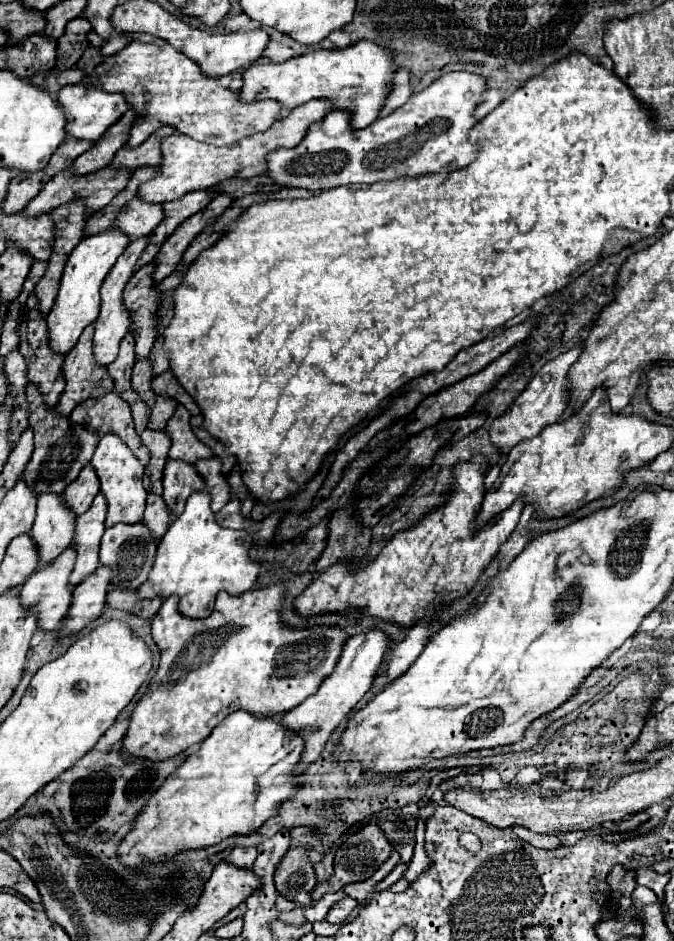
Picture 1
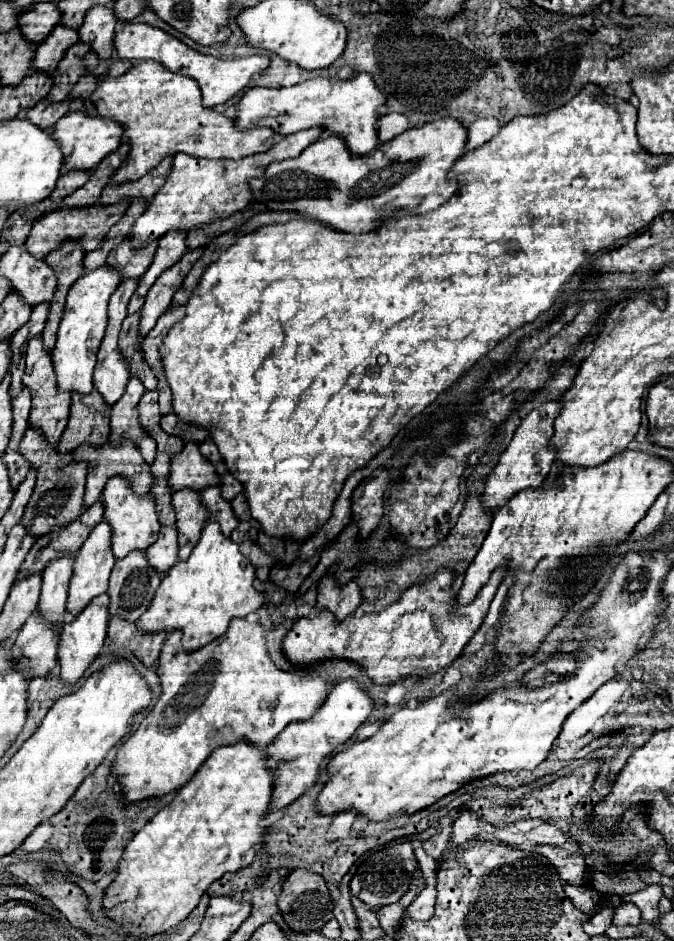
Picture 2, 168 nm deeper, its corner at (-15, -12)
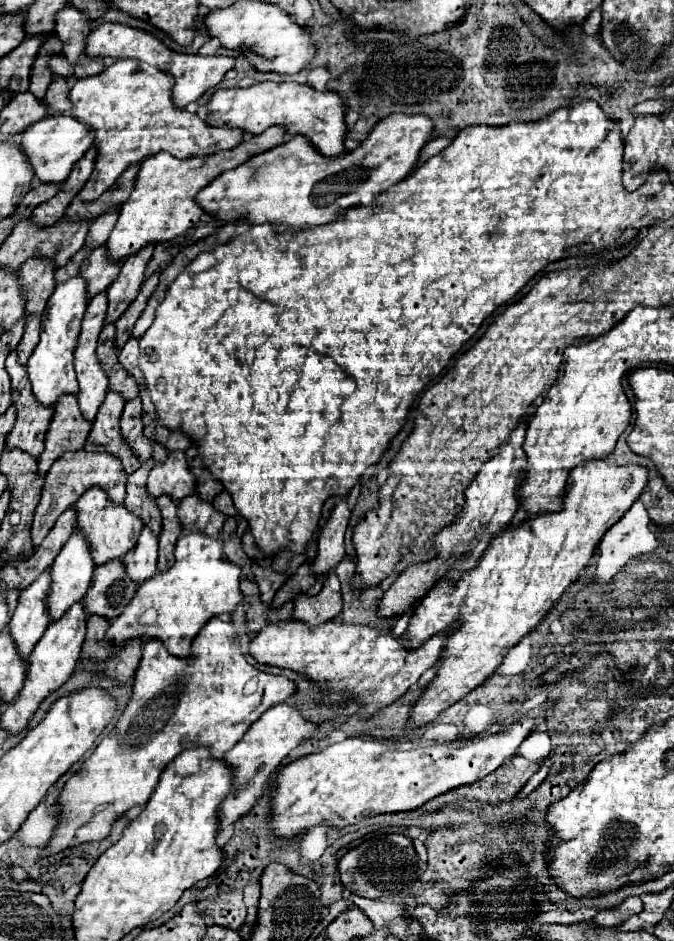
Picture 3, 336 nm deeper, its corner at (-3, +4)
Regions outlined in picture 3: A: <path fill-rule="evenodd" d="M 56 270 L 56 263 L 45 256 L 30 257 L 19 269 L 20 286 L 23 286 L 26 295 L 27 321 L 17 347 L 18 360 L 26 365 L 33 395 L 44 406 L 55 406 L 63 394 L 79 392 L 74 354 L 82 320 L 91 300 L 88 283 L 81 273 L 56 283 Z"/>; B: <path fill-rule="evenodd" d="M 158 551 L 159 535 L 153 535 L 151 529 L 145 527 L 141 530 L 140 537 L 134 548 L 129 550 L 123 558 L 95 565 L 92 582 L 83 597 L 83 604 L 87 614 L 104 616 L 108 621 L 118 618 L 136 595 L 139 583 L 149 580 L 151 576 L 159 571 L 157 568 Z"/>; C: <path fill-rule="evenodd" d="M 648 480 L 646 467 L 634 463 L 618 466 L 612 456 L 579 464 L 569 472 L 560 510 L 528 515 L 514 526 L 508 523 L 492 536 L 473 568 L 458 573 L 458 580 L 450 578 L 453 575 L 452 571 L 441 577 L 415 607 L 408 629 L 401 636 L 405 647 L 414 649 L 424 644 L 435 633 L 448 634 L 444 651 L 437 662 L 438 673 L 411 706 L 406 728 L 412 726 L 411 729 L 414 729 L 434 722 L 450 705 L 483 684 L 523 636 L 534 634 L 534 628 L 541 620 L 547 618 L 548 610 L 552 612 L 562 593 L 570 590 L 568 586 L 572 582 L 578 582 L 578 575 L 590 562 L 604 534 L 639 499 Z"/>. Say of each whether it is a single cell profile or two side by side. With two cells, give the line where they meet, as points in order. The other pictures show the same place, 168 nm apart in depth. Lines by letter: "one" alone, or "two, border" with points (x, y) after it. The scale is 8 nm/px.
A: two, border (57, 283), (47, 299), (42, 315), (39, 339), (26, 360), (26, 364)
B: two, border (121, 558), (127, 574), (138, 583)
C: one

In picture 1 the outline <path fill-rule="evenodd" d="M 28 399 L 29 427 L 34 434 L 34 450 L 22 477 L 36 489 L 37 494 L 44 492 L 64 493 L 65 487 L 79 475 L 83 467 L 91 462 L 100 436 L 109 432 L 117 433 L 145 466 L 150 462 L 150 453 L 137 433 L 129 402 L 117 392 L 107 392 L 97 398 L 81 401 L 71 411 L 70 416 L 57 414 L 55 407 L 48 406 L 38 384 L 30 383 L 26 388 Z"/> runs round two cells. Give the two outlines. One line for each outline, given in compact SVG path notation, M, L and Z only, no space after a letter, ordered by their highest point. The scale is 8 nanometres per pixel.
M38 384L28 385L26 397L28 399L28 423L34 434L34 450L22 477L32 485L33 489L36 489L37 494L64 493L65 487L73 482L83 467L91 462L100 435L85 425L74 423L70 420L70 416L57 414L55 407L50 407L46 403Z
M107 392L97 398L81 401L71 411L70 420L97 431L100 436L109 432L117 433L133 451L133 454L145 466L150 462L150 453L137 433L129 402L117 392Z

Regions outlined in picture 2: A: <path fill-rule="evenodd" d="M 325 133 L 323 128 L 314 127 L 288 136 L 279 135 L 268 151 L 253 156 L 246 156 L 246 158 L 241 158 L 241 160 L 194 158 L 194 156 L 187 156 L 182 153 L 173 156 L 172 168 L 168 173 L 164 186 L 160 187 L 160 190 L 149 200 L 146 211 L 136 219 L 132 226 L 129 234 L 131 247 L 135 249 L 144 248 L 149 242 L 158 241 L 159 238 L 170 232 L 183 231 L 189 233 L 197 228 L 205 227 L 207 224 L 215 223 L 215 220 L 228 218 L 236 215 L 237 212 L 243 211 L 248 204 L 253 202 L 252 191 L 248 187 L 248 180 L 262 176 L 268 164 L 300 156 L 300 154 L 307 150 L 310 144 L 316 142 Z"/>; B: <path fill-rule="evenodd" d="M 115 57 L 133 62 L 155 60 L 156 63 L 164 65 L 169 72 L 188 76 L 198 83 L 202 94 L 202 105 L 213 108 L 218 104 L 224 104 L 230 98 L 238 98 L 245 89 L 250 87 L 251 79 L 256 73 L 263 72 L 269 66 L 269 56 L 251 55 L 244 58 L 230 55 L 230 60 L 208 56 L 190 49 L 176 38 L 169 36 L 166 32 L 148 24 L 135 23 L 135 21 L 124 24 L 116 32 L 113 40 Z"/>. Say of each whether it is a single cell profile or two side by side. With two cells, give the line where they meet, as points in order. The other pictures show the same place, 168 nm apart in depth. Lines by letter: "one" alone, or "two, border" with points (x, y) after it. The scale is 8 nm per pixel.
A: one
B: one

